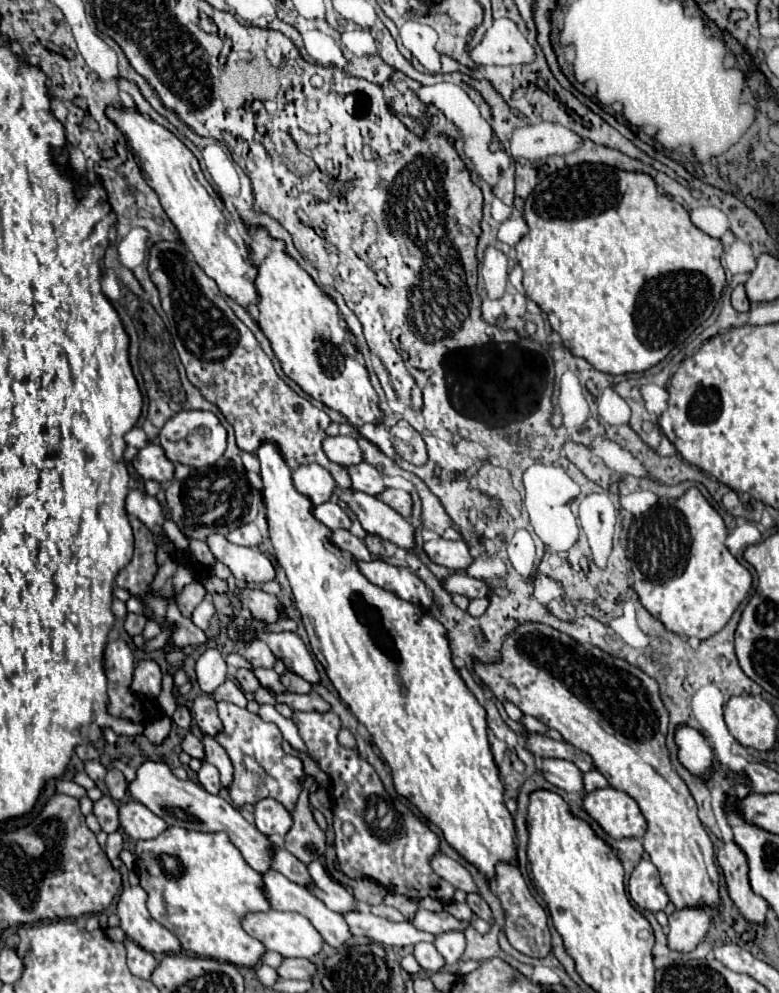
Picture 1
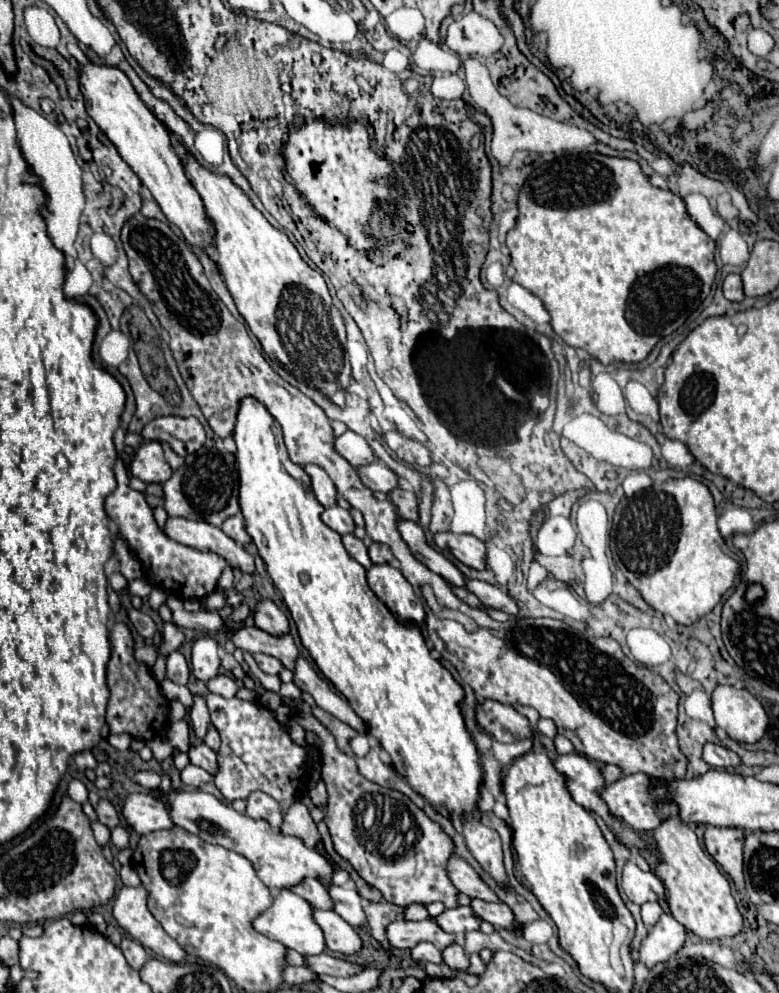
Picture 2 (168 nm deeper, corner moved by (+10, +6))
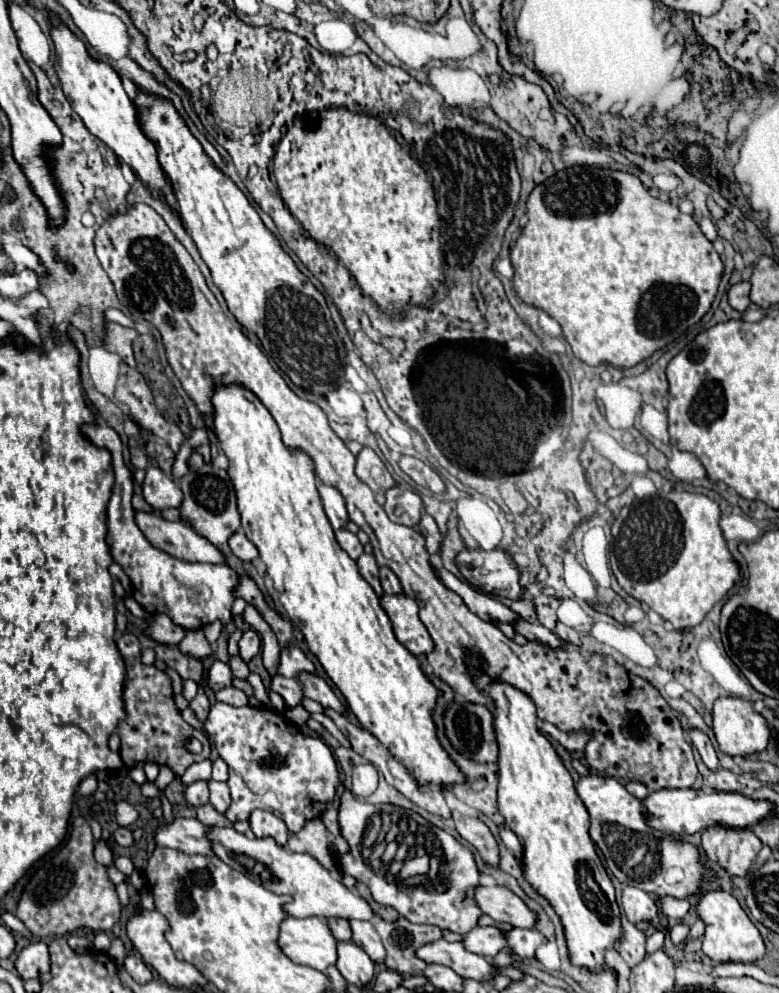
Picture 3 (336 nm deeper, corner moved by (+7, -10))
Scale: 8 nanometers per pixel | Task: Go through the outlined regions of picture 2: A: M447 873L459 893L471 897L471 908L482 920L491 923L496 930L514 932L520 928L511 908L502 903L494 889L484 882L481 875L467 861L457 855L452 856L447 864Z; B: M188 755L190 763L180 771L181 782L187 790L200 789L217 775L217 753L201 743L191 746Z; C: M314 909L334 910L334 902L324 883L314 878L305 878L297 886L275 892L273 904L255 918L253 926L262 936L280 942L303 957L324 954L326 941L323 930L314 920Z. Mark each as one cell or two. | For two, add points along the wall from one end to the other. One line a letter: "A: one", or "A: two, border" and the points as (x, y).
A: two, border (472, 899), (480, 898), (486, 901), (501, 903)
B: two, border (190, 763), (192, 762), (202, 767), (212, 778)
C: two, border (289, 889), (301, 895), (314, 908)

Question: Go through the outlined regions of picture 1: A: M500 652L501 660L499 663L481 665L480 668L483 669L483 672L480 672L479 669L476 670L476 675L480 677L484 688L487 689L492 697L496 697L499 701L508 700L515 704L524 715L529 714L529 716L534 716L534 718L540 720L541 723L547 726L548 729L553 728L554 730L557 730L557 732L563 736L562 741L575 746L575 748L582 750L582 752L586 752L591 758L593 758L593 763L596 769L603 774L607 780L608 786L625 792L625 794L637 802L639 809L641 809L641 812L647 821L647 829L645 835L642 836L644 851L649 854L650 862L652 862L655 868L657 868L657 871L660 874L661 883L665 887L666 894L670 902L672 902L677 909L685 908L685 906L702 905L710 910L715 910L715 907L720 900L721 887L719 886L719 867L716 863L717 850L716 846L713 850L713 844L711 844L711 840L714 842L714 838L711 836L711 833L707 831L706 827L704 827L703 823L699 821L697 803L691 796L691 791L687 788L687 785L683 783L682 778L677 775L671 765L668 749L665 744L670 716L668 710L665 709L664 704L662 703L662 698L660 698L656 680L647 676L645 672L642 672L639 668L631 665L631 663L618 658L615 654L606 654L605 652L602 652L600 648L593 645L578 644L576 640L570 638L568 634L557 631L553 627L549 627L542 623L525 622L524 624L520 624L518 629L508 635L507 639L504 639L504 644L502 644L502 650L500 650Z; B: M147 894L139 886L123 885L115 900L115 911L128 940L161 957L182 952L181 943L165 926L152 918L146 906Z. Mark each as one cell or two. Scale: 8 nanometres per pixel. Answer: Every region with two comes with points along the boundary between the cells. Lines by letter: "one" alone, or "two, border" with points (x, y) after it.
A: one
B: one

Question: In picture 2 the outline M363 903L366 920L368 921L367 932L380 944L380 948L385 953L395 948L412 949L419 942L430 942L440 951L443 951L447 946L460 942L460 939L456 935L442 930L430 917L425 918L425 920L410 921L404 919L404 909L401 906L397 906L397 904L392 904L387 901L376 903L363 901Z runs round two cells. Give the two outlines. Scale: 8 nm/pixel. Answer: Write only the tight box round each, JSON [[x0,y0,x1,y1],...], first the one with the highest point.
[[363,901,404,953],[386,917,460,951]]

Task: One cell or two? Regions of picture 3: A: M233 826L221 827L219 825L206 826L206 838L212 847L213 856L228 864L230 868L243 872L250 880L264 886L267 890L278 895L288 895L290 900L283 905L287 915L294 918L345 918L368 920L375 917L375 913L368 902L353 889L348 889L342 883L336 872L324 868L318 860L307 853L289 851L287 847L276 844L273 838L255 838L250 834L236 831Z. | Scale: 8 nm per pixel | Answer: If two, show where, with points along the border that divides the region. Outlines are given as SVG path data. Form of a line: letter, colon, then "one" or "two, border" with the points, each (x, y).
A: one

